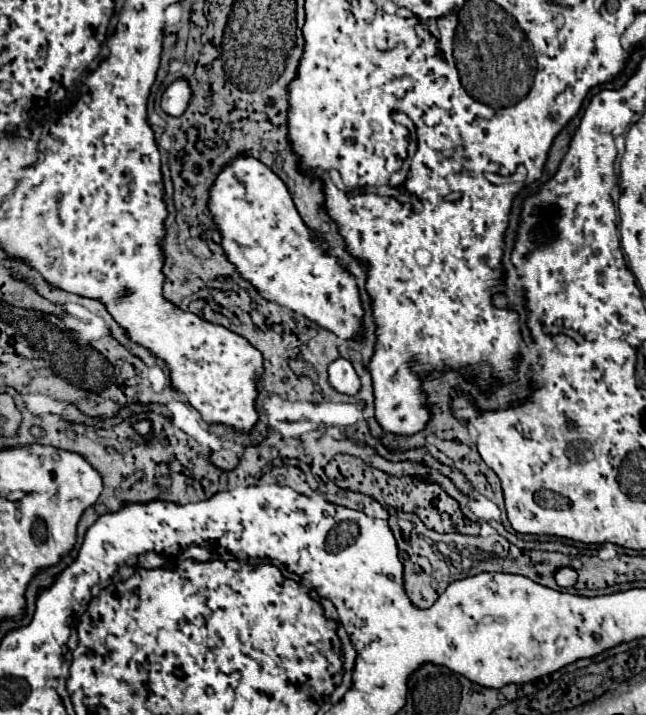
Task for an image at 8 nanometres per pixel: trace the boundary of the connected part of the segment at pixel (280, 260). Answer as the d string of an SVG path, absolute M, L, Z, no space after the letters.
M245 153L235 157L233 163L221 169L215 183L211 185L207 207L221 233L221 245L227 259L235 265L239 275L257 289L259 295L273 303L289 307L295 313L301 313L303 317L315 321L323 329L329 329L341 339L361 335L363 309L359 303L355 277L335 257L323 253L321 243L313 239L313 233L299 217L285 183L267 165Z

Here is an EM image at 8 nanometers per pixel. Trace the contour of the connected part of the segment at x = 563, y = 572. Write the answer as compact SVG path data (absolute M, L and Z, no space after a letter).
M563 567L563 569L557 571L555 579L557 579L557 585L559 585L559 587L571 589L571 587L577 583L577 573L575 573L573 569L569 569L569 567Z

